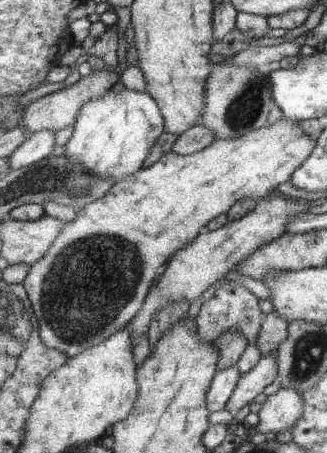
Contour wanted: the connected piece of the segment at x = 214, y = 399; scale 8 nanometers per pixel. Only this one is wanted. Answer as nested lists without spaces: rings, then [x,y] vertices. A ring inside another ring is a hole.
[[[235,364],[216,372],[213,384],[210,385],[208,396],[206,396],[205,405],[209,412],[218,412],[225,409],[241,375]]]

